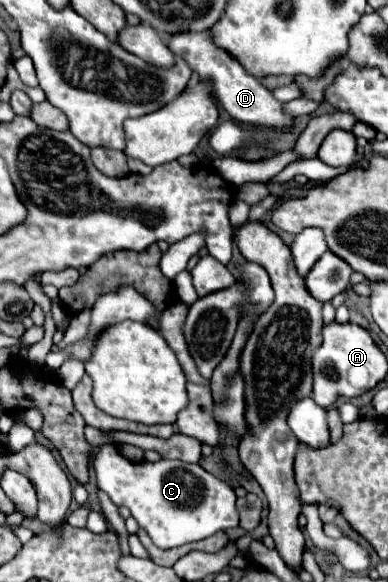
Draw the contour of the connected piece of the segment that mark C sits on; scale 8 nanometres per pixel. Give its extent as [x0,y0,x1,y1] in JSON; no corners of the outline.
[92,443,238,549]

